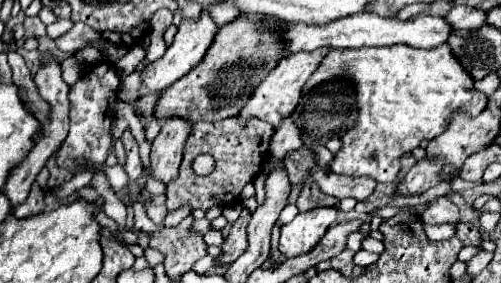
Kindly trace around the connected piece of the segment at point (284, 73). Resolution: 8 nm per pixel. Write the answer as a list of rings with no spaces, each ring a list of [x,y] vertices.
[[[316,49],[312,53],[308,51],[300,51],[300,53],[294,53],[286,59],[282,59],[274,69],[272,73],[268,73],[268,77],[260,83],[260,87],[256,87],[256,91],[252,91],[252,99],[248,99],[248,103],[244,103],[244,107],[240,109],[240,125],[244,127],[248,123],[248,119],[256,117],[256,119],[262,119],[262,121],[268,121],[272,123],[274,127],[280,125],[280,121],[290,115],[296,107],[296,103],[300,101],[300,95],[302,95],[302,87],[304,83],[308,81],[308,77],[312,75],[312,71],[318,69],[318,65],[322,63],[324,55],[328,53],[330,49]]]

